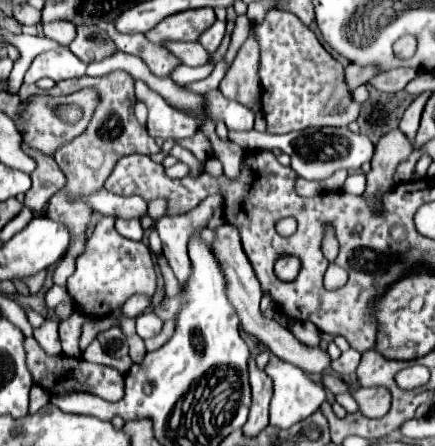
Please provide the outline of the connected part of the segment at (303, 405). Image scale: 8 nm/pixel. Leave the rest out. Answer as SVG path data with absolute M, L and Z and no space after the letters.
M272 357L264 371L274 381L274 397L270 403L270 425L274 425L274 427L282 427L282 429L292 427L294 423L312 415L326 401L324 387L320 383L314 383L310 379L310 375L306 375L306 371L302 371L300 367L292 367L292 363Z

